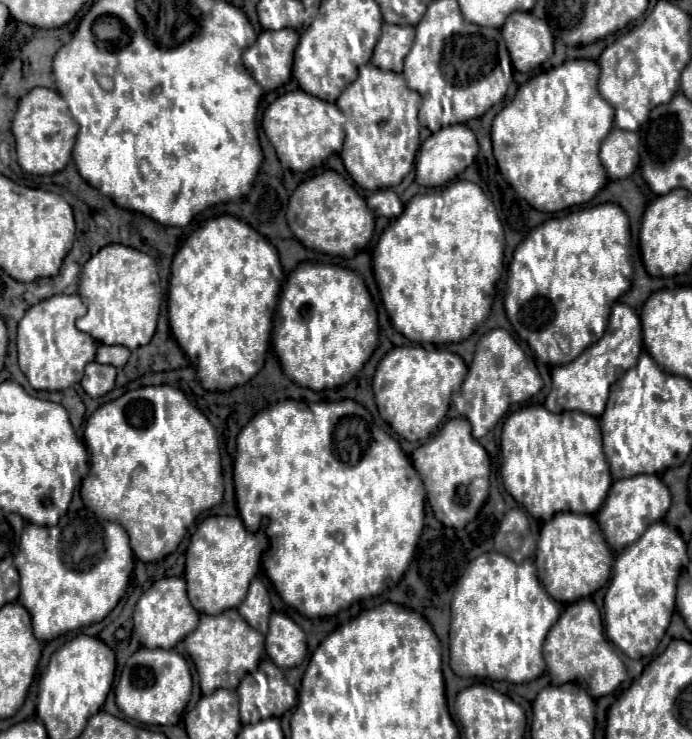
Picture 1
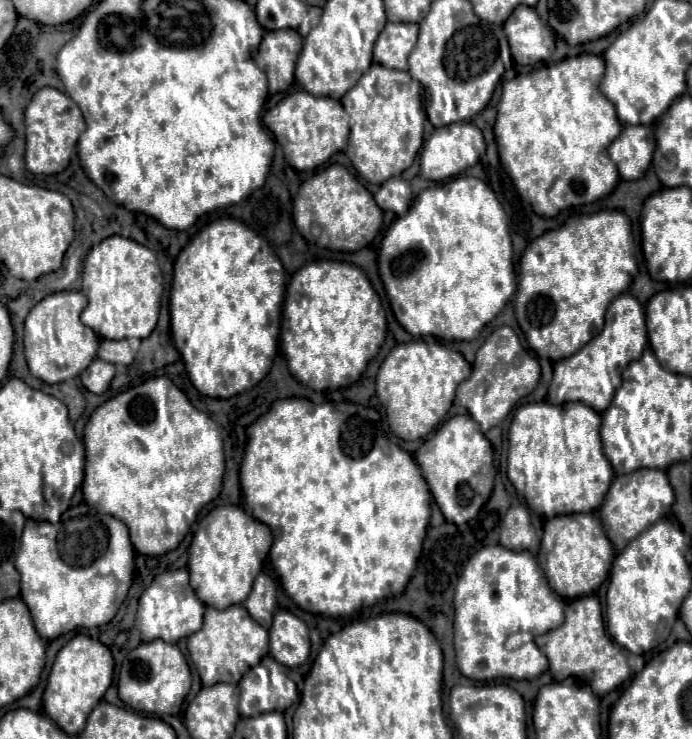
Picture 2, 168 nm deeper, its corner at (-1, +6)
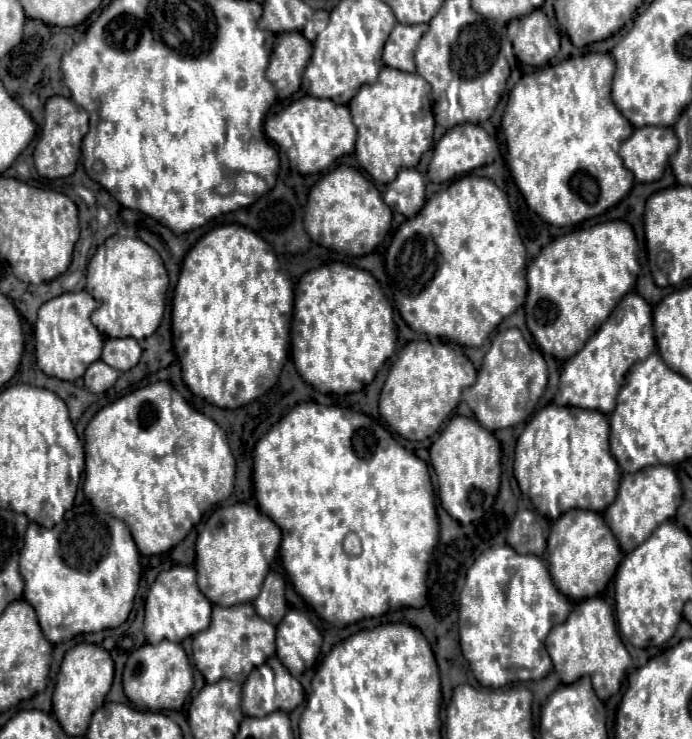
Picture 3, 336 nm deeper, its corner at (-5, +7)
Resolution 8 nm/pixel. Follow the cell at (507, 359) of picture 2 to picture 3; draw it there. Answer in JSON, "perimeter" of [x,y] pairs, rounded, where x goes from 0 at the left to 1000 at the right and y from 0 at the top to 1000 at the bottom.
{"perimeter":[[[730,445],[715,453],[710,472],[698,483],[698,494],[686,521],[669,529],[669,540],[686,559],[686,567],[707,583],[741,578],[753,572],[773,551],[790,521],[790,494],[779,475],[770,475],[750,445]]]}

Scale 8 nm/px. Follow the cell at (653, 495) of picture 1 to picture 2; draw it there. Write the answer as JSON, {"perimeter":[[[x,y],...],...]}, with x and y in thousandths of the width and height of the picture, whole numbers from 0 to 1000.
{"perimeter":[[[926,633],[915,641],[900,641],[900,644],[889,644],[874,679],[866,690],[871,714],[880,725],[880,731],[886,733],[886,739],[892,744],[903,742],[903,736],[909,731],[915,731],[918,725],[923,725],[932,714],[938,714],[944,706],[955,704],[970,682],[973,682],[975,671],[973,671],[973,660],[967,655],[967,647],[958,636],[947,636],[947,633]]]}

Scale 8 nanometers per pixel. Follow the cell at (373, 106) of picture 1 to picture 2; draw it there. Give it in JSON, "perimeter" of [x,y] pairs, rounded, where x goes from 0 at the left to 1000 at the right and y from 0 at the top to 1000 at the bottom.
{"perimeter":[[[539,87],[496,130],[493,141],[507,162],[501,211],[513,230],[536,249],[553,249],[568,238],[579,238],[597,222],[611,195],[614,149],[608,141],[608,114],[591,97]]]}

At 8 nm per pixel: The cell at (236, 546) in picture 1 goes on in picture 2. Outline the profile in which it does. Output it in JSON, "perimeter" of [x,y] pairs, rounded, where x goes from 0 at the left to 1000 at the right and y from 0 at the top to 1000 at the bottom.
{"perimeter":[[[316,685],[290,706],[273,739],[273,777],[285,809],[296,820],[314,825],[354,815],[368,779],[377,774],[380,758],[389,750],[395,725],[389,712],[371,706],[345,685]]]}

